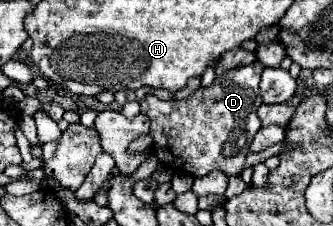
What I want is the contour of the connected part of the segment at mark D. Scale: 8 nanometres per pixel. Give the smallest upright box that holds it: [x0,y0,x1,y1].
[140,62,264,178]

